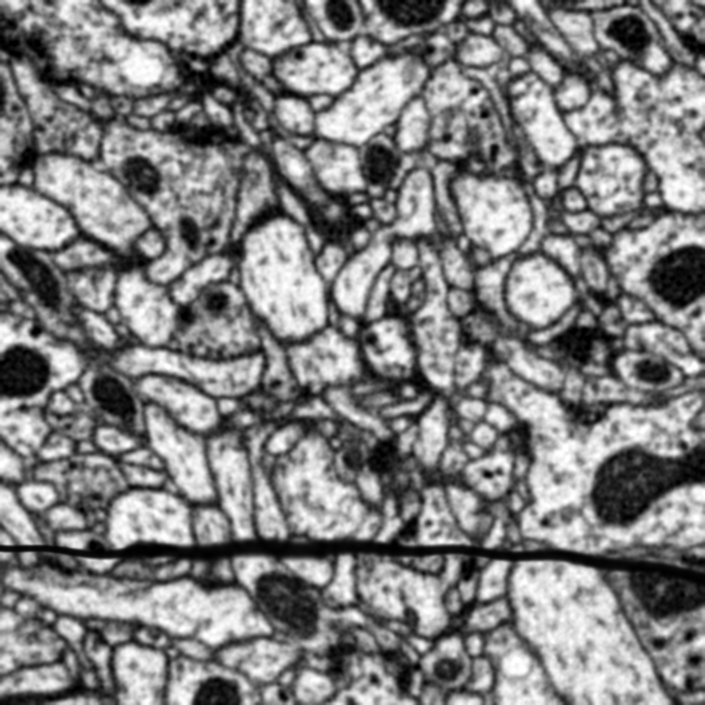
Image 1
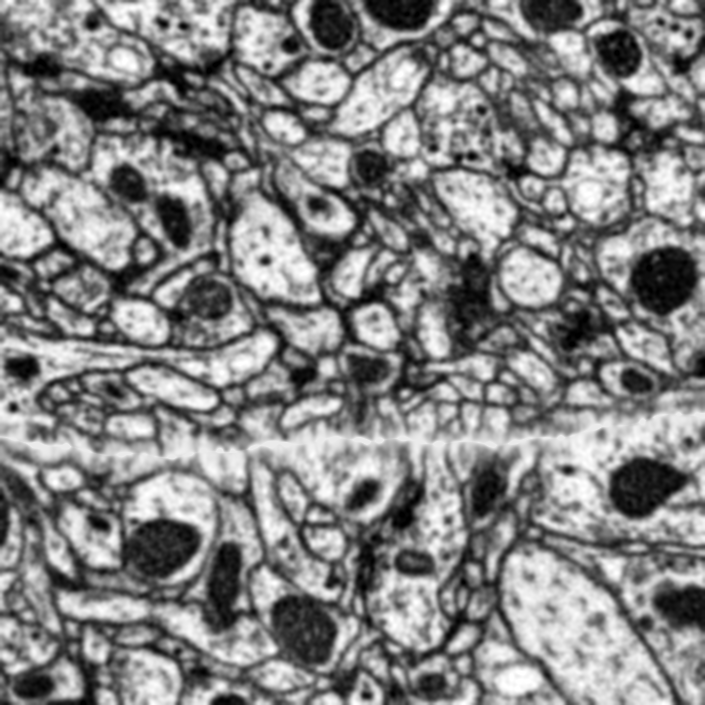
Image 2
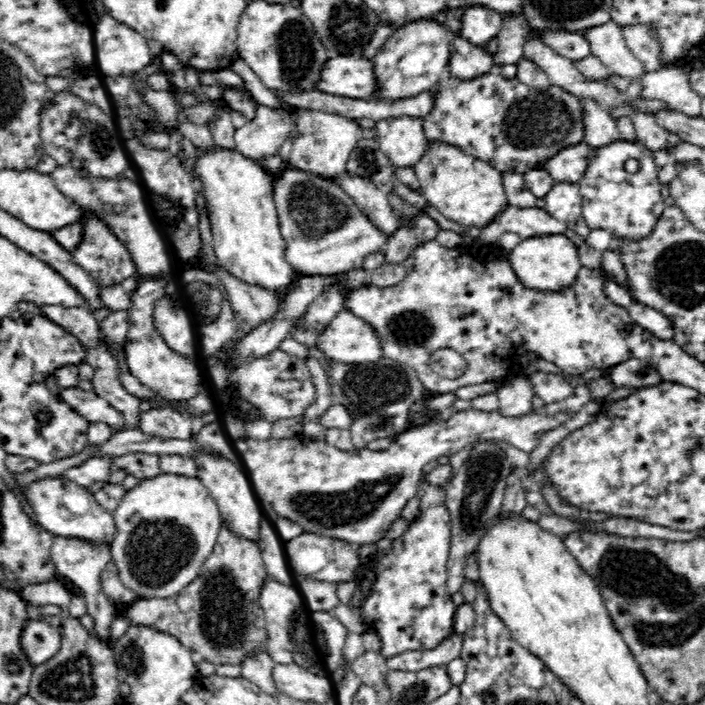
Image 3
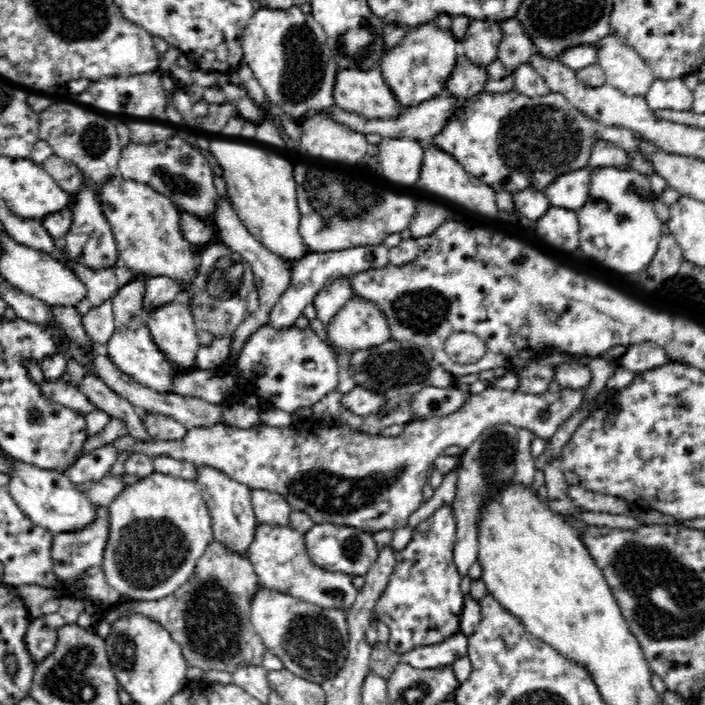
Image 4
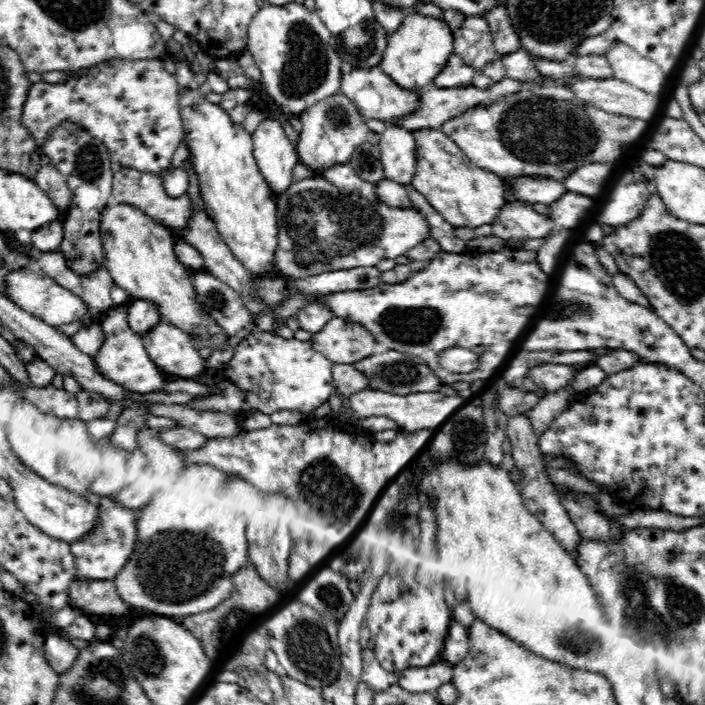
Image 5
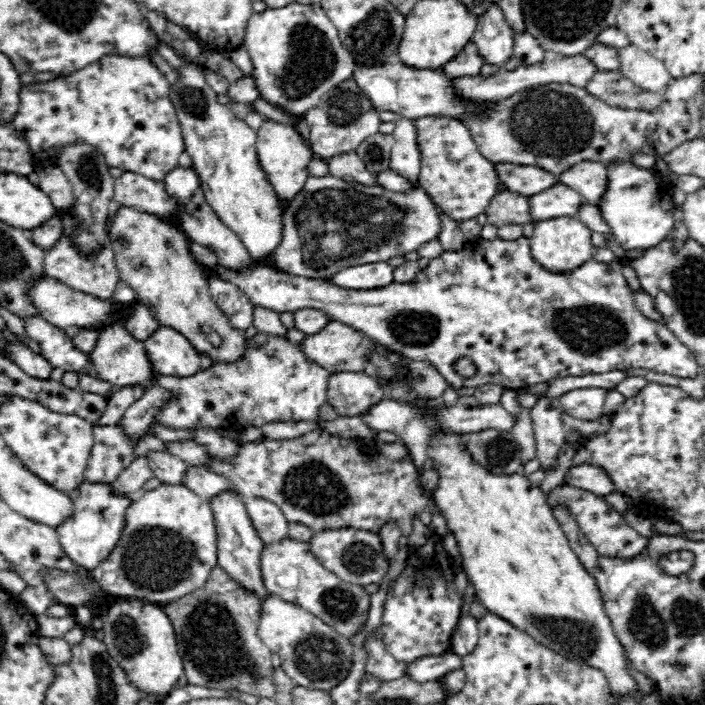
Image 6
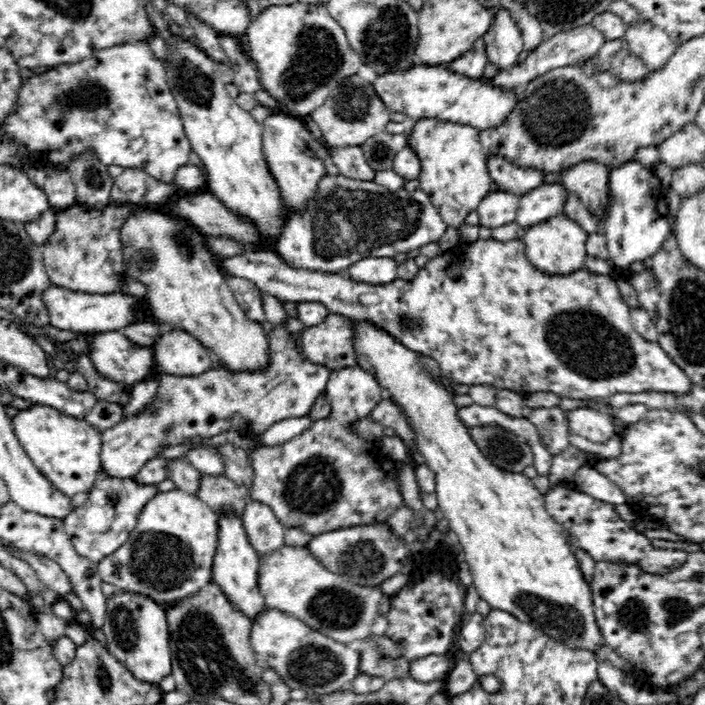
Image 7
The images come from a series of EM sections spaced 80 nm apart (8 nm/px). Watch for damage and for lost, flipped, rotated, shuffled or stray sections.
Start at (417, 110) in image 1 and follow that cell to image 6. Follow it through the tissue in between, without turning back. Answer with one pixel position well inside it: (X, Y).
(405, 159)

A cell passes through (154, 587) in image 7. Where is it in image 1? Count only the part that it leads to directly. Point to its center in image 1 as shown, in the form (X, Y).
(151, 535)

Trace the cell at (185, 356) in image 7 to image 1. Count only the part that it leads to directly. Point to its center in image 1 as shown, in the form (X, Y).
(145, 309)

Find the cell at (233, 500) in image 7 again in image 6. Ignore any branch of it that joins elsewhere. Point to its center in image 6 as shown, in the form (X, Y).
(207, 485)

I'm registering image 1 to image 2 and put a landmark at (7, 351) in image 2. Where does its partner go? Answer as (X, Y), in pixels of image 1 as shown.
(13, 350)

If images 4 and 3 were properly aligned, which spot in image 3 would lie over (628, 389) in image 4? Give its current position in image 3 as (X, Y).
(620, 405)

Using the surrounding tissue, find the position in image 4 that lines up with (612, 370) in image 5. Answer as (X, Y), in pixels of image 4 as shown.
(637, 372)

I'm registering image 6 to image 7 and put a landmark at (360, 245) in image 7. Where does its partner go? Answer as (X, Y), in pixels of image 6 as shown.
(356, 252)

